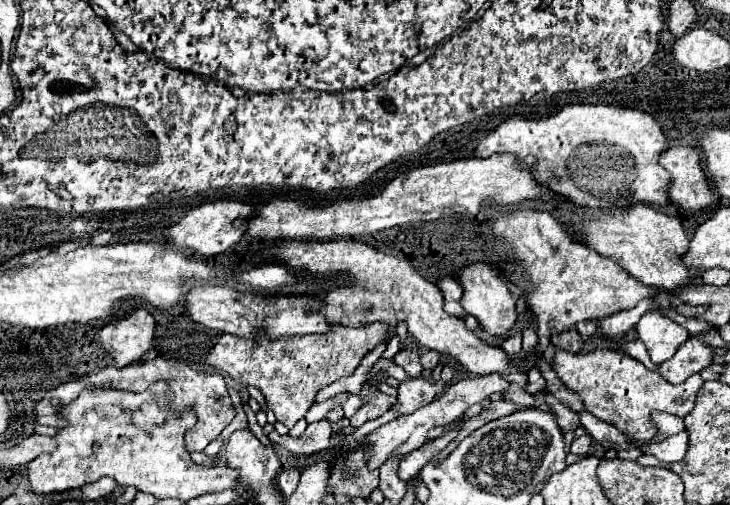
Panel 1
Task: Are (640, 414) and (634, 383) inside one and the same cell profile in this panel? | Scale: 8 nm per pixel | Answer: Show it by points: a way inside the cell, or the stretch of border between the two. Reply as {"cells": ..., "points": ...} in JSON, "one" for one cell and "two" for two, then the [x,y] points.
{"cells":"one","points":[[639,399]]}

